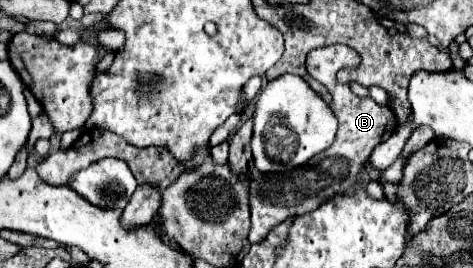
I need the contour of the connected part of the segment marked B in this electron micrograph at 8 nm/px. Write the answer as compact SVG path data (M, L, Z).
M342 44L324 47L322 50L312 50L308 54L306 66L310 76L322 82L332 94L330 108L338 118L338 134L334 144L328 150L314 156L308 164L292 172L268 174L268 176L262 176L260 172L250 174L252 176L252 188L250 188L250 204L252 204L250 242L252 244L264 240L264 236L270 232L272 226L292 216L300 216L316 210L320 204L334 198L336 192L340 194L348 192L356 184L358 174L364 170L366 160L374 150L374 146L388 140L396 132L398 118L390 106L380 106L370 96L360 98L350 90L348 84L336 82L339 64L360 64L360 61L360 56L354 49Z

